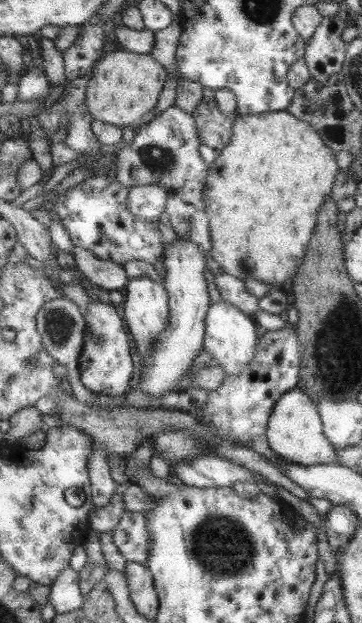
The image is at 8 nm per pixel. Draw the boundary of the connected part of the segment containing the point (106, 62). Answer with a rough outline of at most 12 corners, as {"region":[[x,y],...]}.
{"region":[[110,50],[86,104],[119,127],[153,111],[168,71],[151,54]]}

